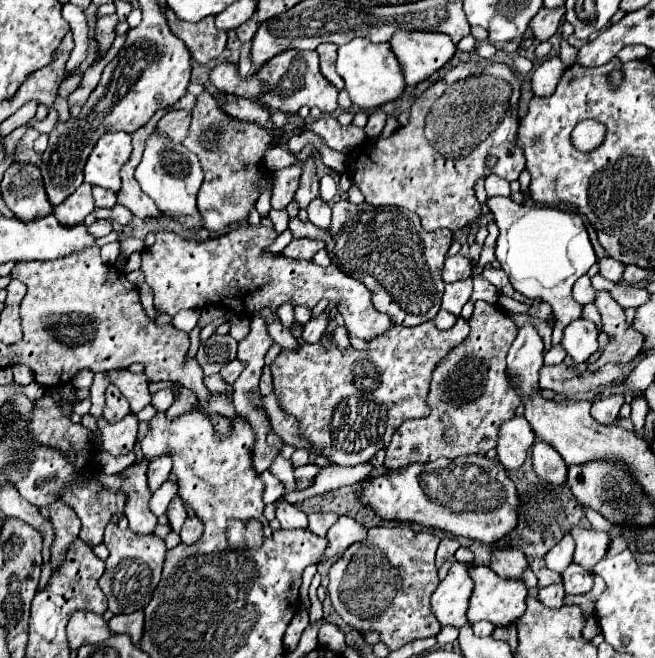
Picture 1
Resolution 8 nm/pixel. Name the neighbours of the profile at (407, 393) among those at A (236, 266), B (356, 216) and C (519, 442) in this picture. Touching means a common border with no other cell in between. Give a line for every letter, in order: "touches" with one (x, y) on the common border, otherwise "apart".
A: touches (380, 334)
B: touches (412, 326)
C: apart

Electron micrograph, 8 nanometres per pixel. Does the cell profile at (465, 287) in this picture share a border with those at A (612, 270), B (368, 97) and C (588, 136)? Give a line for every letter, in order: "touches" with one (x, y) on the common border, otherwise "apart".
A: apart
B: apart
C: apart

